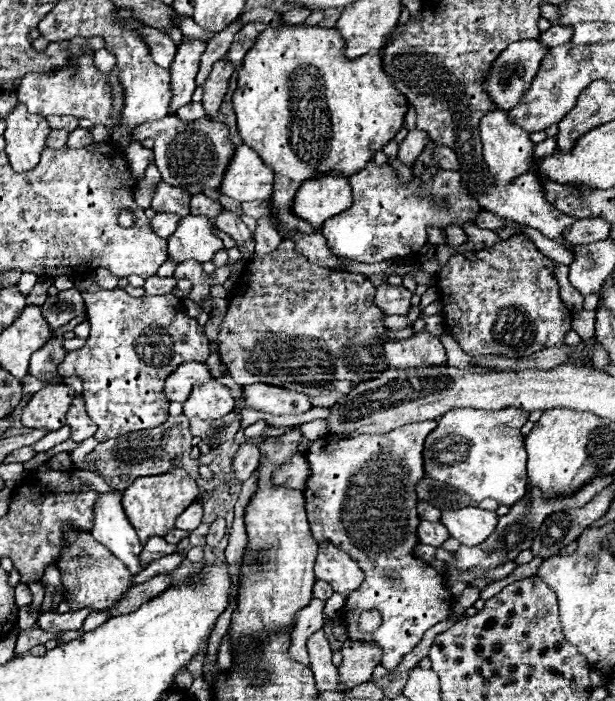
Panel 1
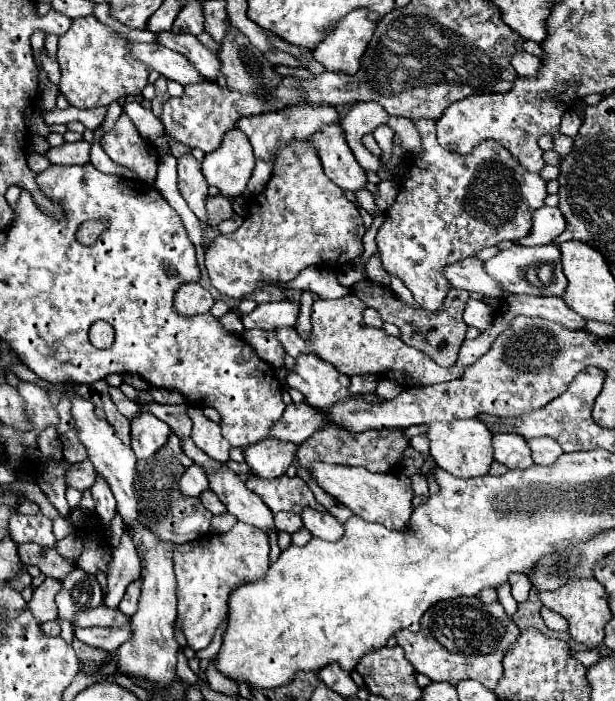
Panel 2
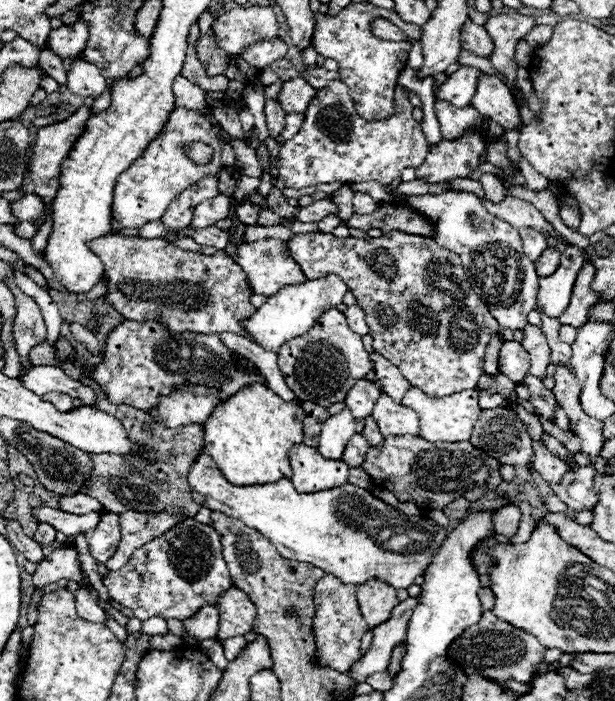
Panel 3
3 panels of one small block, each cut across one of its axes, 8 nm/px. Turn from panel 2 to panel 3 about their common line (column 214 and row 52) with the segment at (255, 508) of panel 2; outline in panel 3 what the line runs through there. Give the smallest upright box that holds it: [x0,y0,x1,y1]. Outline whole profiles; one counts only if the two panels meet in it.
[462,20,494,58]

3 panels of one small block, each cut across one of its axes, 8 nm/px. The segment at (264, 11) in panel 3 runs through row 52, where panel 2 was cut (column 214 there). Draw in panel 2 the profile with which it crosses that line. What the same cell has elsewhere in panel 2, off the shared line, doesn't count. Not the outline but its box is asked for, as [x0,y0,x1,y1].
[178,154,220,240]

